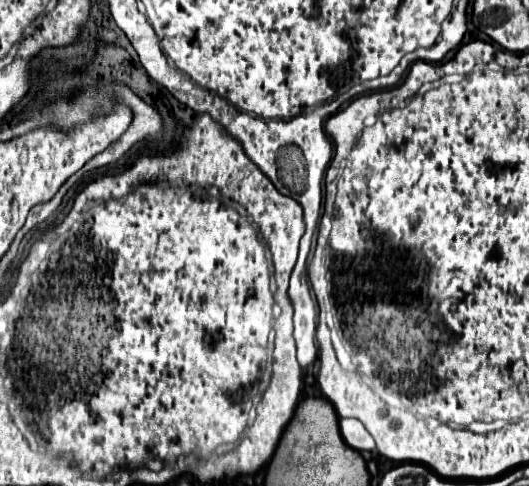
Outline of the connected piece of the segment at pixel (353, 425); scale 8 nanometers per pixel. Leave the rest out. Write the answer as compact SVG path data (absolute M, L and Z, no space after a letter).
M341 418L339 428L341 428L341 434L343 434L345 442L347 442L351 448L355 448L355 450L359 450L359 452L363 452L363 450L373 450L373 448L375 448L373 436L365 430L365 426L363 426L359 420L355 420L355 418Z

